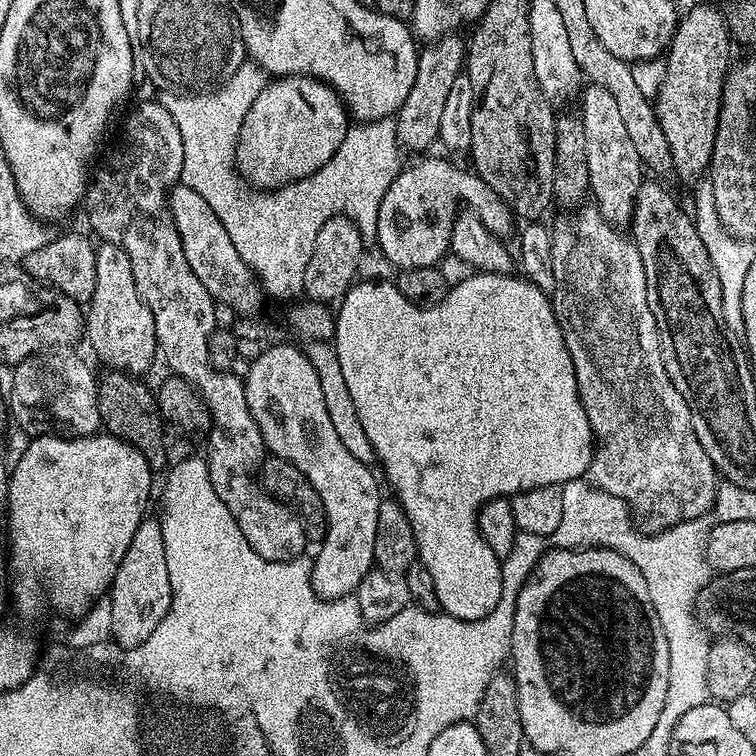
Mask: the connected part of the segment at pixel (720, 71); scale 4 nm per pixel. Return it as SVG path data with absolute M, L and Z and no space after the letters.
M696 4L688 13L679 17L676 33L666 49L666 78L654 97L656 118L666 134L666 143L670 146L672 171L684 180L696 180L709 171L712 151L716 141L716 131L720 129L720 99L724 93L724 78L728 74L730 59L728 55L734 49L734 41L728 35L728 26L724 22L723 11L708 4Z

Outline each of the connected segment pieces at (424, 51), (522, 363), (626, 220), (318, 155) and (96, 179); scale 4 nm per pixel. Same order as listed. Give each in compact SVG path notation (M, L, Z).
M460 34L443 36L440 40L433 40L427 46L421 47L419 53L418 74L414 74L414 86L410 86L410 94L406 94L406 102L402 102L394 119L401 149L405 153L424 154L440 139L438 125L446 98L450 95L450 85L454 78L462 74L466 64L466 40Z
M476 272L464 282L449 287L446 298L429 308L410 302L397 290L395 283L382 280L360 280L353 283L340 297L338 307L334 312L334 347L338 354L338 363L342 366L342 375L346 378L346 390L350 394L350 402L354 402L354 410L362 430L366 430L366 438L370 438L370 446L374 446L379 467L384 467L383 479L386 484L388 479L389 486L396 491L393 492L395 500L402 506L402 510L406 510L410 526L414 526L419 563L424 564L434 578L434 590L438 590L438 602L444 615L464 620L484 619L502 598L502 560L494 554L494 550L490 550L490 546L486 546L478 530L477 512L488 500L511 498L519 492L534 490L538 486L563 486L569 480L581 479L592 464L594 441L590 422L580 401L578 382L574 378L574 362L570 358L570 350L566 350L566 342L562 338L562 330L552 309L549 293L538 290L538 286L534 286L520 274Z
M589 83L583 89L579 97L578 117L585 124L586 132L586 151L587 161L589 162L589 186L591 199L594 201L594 207L606 218L606 222L617 226L631 225L632 215L634 214L634 202L636 195L642 183L642 165L638 158L638 150L634 150L633 144L630 143L630 137L626 131L626 126L622 123L622 117L618 111L618 106L614 103L614 97L603 88L594 83Z
M281 76L265 83L262 94L242 122L236 143L236 167L257 190L284 188L314 170L322 170L342 146L350 127L350 113L340 95L313 76Z
M152 99L142 101L135 105L136 109L129 114L124 120L124 133L120 136L120 145L112 152L112 157L101 166L100 169L95 169L94 175L91 177L88 190L84 193L82 201L82 209L88 215L88 224L101 237L101 241L118 244L122 250L126 250L126 258L130 258L130 266L134 270L134 282L138 286L138 294L142 294L142 298L146 302L146 306L150 306L150 314L154 314L154 330L156 331L156 347L162 360L168 363L167 371L173 376L181 376L186 382L190 382L196 387L198 393L204 399L204 405L210 410L212 415L212 429L206 441L206 459L208 462L208 469L212 475L212 485L214 486L214 494L218 494L218 498L222 498L222 506L226 506L226 510L230 510L232 517L238 522L238 533L246 538L246 542L250 542L250 546L262 558L266 558L270 562L286 562L287 560L299 560L305 555L304 543L309 543L309 536L304 533L304 527L299 518L297 518L290 509L281 504L275 496L271 496L260 487L260 482L257 476L258 465L264 461L266 449L264 447L264 439L262 438L262 430L258 430L258 422L254 422L254 414L250 414L250 406L246 406L246 390L244 389L243 379L238 375L235 376L235 371L229 370L223 372L218 370L210 362L210 354L208 353L208 335L218 327L218 320L216 320L216 308L218 309L217 301L212 299L212 296L206 290L206 286L202 286L202 282L198 282L198 276L194 274L194 270L190 270L190 264L186 262L186 258L182 254L182 242L178 238L175 228L172 227L172 218L168 214L168 194L173 184L180 180L182 172L182 136L178 134L178 124L174 122L174 118L168 110L164 108L163 103L159 99Z

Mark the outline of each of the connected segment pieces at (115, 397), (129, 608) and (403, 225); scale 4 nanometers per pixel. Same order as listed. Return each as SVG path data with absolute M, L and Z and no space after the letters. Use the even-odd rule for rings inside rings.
M108 370L105 373L105 376L99 377L96 386L98 414L103 431L137 448L153 470L160 470L160 467L163 469L169 463L168 452L164 449L166 428L161 423L160 407L156 404L153 389L151 387L148 389L143 384L145 382L143 379L132 376L129 372Z
M145 518L134 530L134 538L130 538L130 546L118 566L118 574L114 574L114 582L110 589L111 605L111 639L119 644L121 649L136 649L158 630L158 622L170 610L172 591L170 590L170 570L166 570L166 546L162 542L162 526L159 519Z
M420 158L417 164L401 167L400 173L394 178L394 182L390 182L390 190L386 190L386 198L382 198L382 206L378 210L378 230L376 231L375 243L382 250L382 254L386 254L386 258L390 258L393 269L399 270L401 268L430 268L439 265L440 261L445 256L449 255L450 249L448 243L450 242L450 230L452 229L452 223L456 221L456 213L458 211L458 205L456 203L461 200L461 205L467 206L469 209L476 211L478 218L486 226L486 230L490 230L495 236L501 238L508 238L508 235L512 232L512 220L514 221L514 213L511 208L508 207L508 203L501 198L498 193L482 179L481 176L477 176L475 171L469 170L467 167L459 168L456 164L451 164L448 158Z

